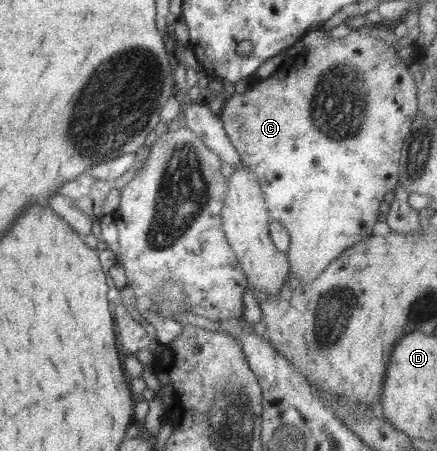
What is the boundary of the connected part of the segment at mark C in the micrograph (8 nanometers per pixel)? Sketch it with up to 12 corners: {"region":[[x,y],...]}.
{"region":[[309,30],[219,113],[303,284],[372,235],[419,112],[396,48]]}

